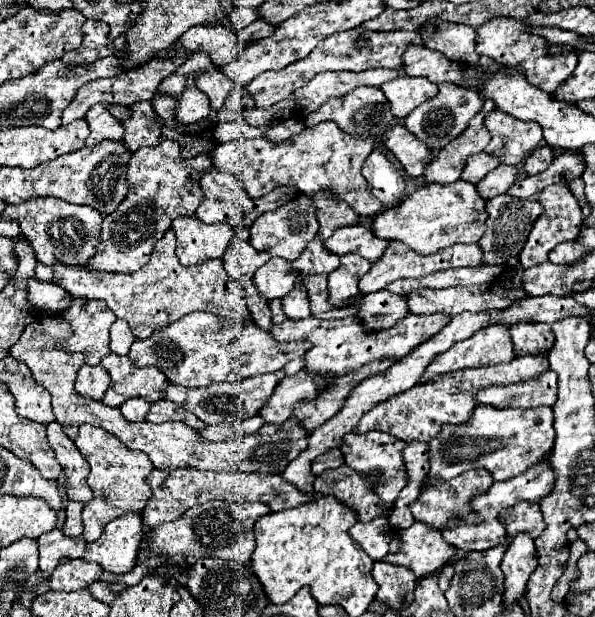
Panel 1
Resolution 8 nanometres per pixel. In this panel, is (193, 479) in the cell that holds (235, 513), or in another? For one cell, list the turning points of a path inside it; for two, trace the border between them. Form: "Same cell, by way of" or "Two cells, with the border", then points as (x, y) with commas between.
Two cells, with the border (162, 524), (180, 519), (186, 511), (189, 511), (189, 508), (217, 500), (230, 503), (262, 502), (267, 504), (272, 509), (272, 512)

